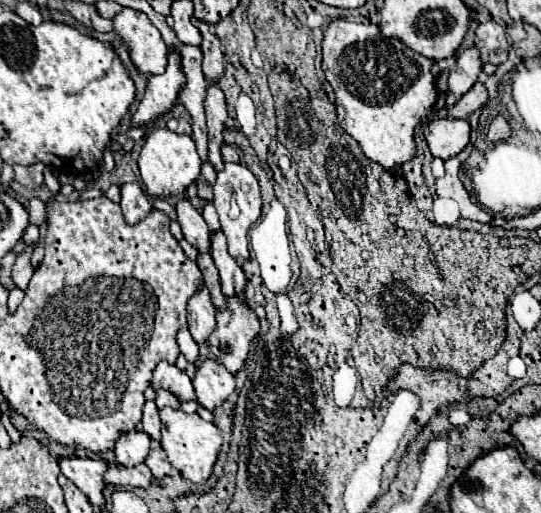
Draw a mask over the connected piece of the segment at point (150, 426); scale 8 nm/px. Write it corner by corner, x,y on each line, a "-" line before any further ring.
147,401
143,407
143,421
141,421
141,431
147,433
153,441
161,441
161,421
159,421
159,411
153,401

